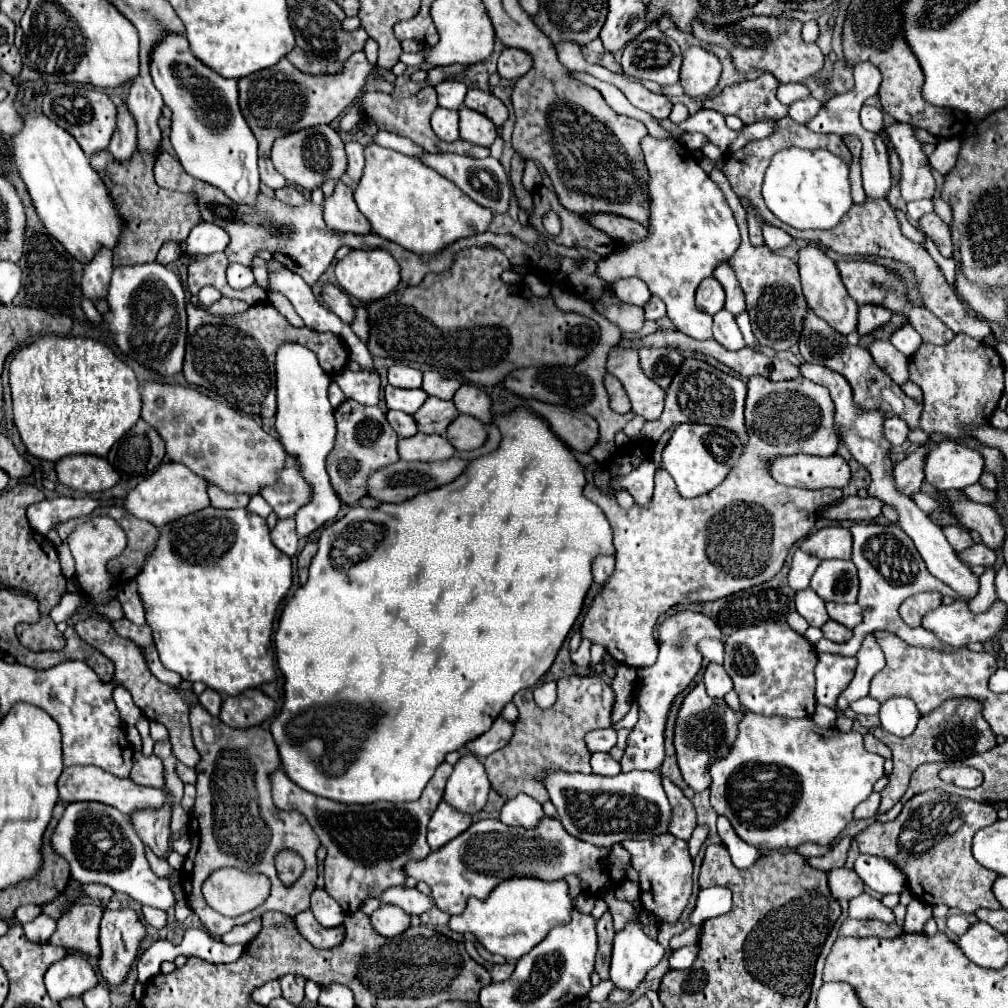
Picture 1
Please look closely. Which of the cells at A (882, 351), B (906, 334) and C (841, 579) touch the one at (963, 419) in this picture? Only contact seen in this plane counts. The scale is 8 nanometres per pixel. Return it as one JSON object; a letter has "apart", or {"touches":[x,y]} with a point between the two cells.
{"A":{"touches":[907,370]},"B":{"touches":[916,351]},"C":"apart"}

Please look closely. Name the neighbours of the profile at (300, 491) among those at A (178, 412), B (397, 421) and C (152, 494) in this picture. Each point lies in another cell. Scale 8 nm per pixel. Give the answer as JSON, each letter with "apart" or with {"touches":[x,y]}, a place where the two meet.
{"A":{"touches":[277,478]},"B":"apart","C":"apart"}

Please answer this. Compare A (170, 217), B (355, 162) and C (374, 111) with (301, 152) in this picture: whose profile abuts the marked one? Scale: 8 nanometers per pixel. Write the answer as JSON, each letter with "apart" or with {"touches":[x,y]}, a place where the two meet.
{"A":"apart","B":{"touches":[346,157]},"C":"apart"}

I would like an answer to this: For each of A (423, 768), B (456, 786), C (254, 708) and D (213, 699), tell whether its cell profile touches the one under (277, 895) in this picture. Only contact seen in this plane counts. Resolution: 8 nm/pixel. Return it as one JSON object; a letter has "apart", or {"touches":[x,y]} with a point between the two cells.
{"A":{"touches":[273,737]},"B":"apart","C":{"touches":[241,728]},"D":{"touches":[206,710]}}

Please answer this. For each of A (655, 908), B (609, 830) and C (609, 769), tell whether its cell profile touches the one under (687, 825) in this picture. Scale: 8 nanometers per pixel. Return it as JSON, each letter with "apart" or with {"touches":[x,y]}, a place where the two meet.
{"A":{"touches":[677,837]},"B":{"touches":[668,801]},"C":"apart"}

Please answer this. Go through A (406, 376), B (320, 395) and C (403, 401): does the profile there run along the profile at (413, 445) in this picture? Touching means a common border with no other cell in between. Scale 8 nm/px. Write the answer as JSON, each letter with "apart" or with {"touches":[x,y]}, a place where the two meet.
{"A":"apart","B":"apart","C":"apart"}

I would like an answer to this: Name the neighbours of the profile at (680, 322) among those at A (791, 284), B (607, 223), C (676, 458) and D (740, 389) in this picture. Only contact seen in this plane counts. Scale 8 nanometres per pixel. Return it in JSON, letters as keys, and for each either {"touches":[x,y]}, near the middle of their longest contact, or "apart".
{"A":{"touches":[731,210]},"B":{"touches":[634,240]},"C":"apart","D":"apart"}

